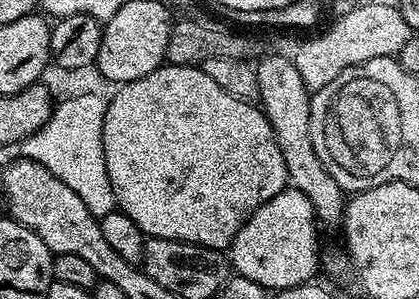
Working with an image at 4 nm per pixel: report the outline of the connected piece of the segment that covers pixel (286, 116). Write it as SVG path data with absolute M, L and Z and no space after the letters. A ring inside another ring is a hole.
M263 55L257 61L256 67L260 82L260 107L272 126L272 134L276 134L276 146L280 146L280 154L284 154L284 166L289 183L296 190L303 192L308 202L312 202L315 217L323 225L324 223L341 225L348 196L338 185L336 178L332 178L332 174L324 170L316 154L316 146L312 146L312 126L310 125L312 93L304 86L304 78L300 78L300 70L296 70L293 59L289 55Z

